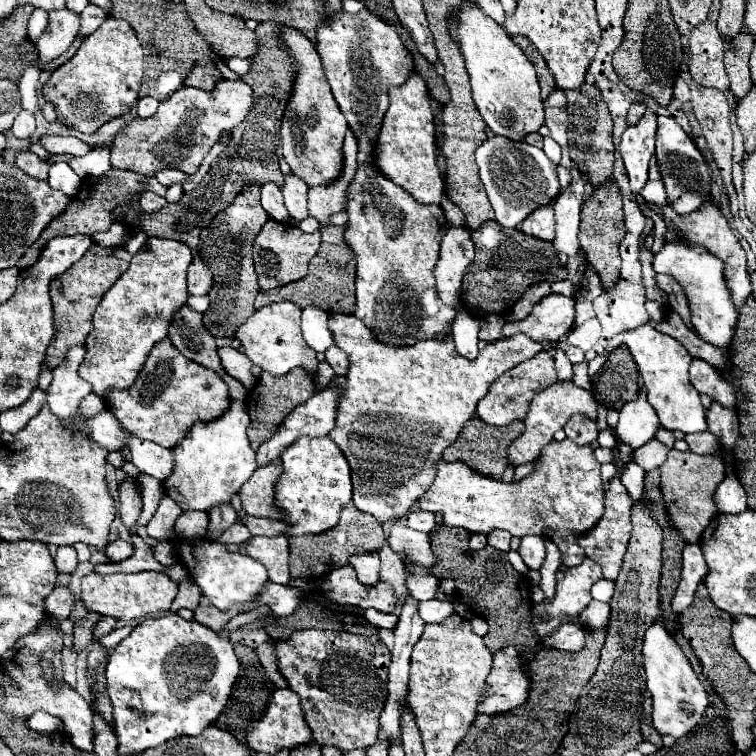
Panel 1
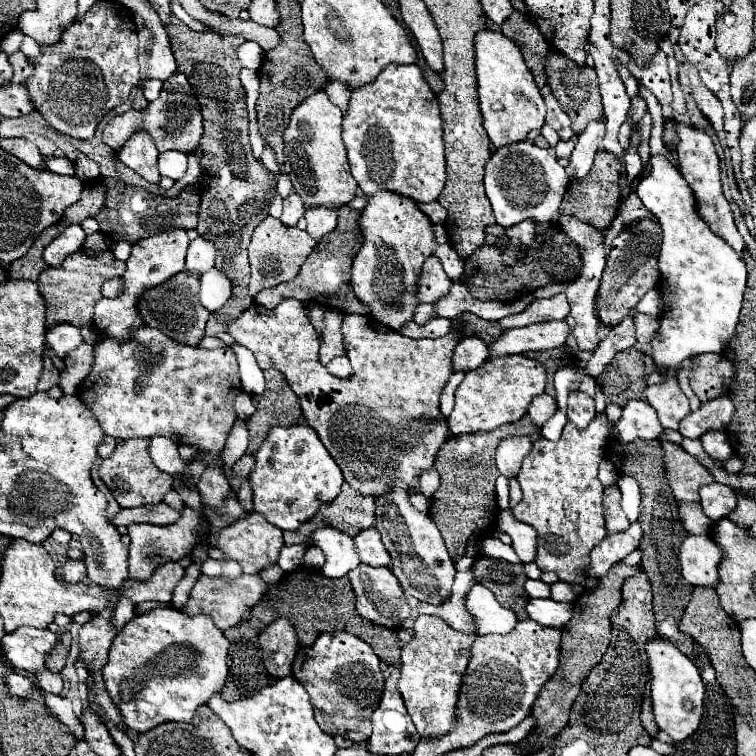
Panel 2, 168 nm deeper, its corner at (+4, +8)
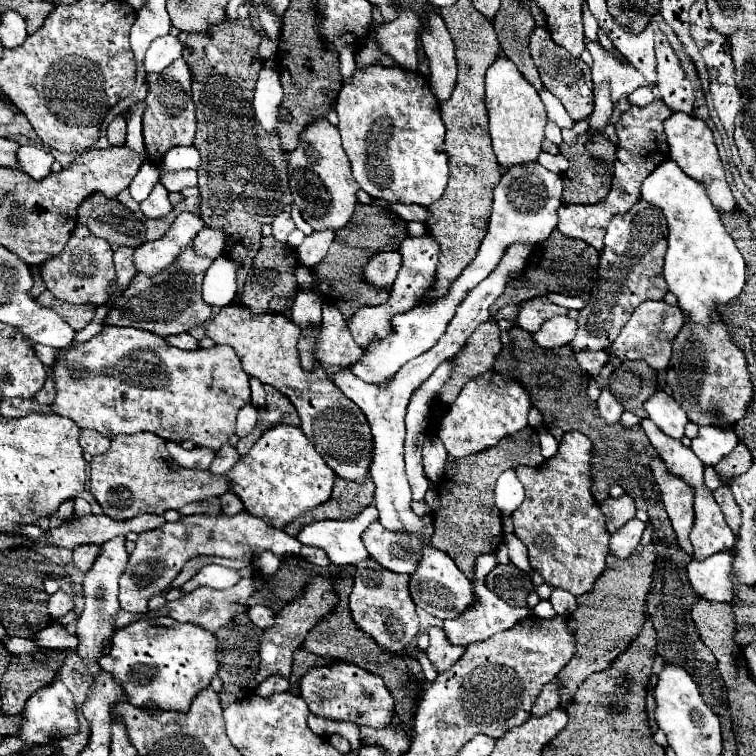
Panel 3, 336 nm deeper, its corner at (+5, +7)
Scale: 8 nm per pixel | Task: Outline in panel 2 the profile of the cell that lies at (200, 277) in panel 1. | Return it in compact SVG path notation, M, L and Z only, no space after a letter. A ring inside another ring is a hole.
M197 237L195 241L189 243L187 249L187 271L197 271L197 273L205 273L207 269L211 269L215 263L215 247L213 243Z

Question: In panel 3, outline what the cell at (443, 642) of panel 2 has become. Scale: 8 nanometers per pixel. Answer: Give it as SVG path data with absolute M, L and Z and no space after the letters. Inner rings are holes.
M430 628L428 636L430 636L430 646L428 646L426 654L428 654L430 662L438 668L438 672L444 672L452 664L458 662L464 648L462 646L452 646L442 628Z

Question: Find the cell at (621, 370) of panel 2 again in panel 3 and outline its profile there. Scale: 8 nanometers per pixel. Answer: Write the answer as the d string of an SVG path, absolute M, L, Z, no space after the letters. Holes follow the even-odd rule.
M624 362L612 372L610 390L626 410L646 418L644 402L658 390L656 370L646 362Z

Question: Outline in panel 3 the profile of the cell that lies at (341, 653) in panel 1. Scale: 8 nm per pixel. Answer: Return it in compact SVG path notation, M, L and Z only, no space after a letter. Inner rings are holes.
M336 662L332 666L308 670L308 674L300 680L300 696L308 704L312 714L330 720L346 720L358 726L372 726L372 728L386 728L388 724L392 724L394 716L392 694L384 686L382 678L362 670L356 664Z

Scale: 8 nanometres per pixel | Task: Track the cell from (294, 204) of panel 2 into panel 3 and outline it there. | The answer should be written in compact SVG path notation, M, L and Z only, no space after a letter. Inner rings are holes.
M282 212L282 214L278 214L274 218L274 222L272 222L272 236L278 242L286 242L286 238L288 238L288 234L292 230L294 230L294 222L292 222L292 218L290 218L288 212Z

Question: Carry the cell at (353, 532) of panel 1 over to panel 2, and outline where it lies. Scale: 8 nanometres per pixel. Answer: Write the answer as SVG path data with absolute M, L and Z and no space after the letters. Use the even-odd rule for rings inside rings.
M345 483L335 501L323 505L311 521L303 523L307 529L301 527L299 531L285 531L283 537L285 545L303 545L309 541L315 529L323 527L333 527L343 533L349 533L349 537L355 537L363 529L373 527L373 521L375 521L375 499L355 493L355 489L351 489Z

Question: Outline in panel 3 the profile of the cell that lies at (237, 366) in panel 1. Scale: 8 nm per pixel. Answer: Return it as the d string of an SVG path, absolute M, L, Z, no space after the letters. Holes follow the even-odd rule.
M178 334L178 336L168 336L164 338L170 346L176 346L176 348L184 348L184 350L196 350L198 348L198 340L190 334Z

